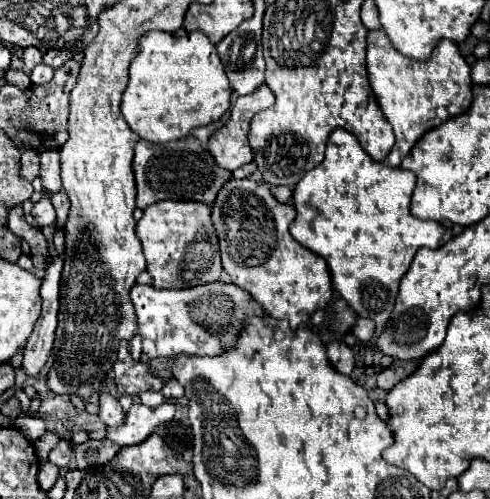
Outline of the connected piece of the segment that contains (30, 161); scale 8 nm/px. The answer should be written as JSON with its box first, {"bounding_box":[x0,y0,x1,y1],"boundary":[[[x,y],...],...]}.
{"bounding_box":[21,149,39,181],"boundary":[[[21,149],[21,177],[33,181],[39,175],[39,151]]]}

